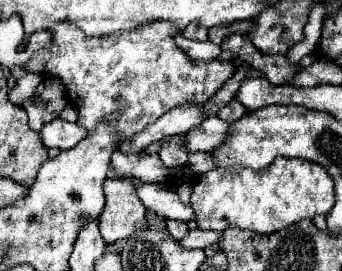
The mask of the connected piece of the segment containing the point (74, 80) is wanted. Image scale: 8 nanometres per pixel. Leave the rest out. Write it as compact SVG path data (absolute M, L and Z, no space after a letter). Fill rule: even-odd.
M66 20L54 24L50 32L52 48L38 52L28 60L28 64L24 64L24 70L38 74L48 70L64 82L68 100L78 110L78 126L96 130L96 124L116 114L114 124L118 142L132 138L174 106L204 104L234 74L234 62L190 60L174 42L178 28L172 22L150 22L134 30L96 38L84 36L76 24Z

